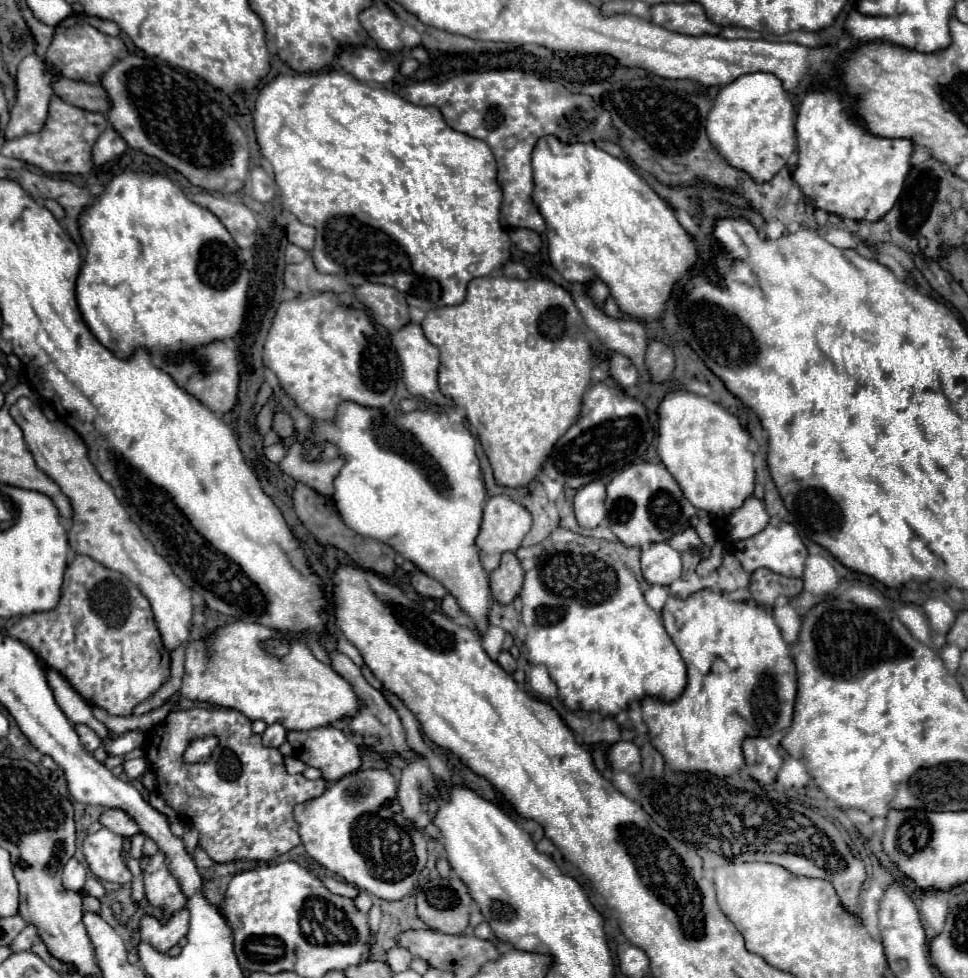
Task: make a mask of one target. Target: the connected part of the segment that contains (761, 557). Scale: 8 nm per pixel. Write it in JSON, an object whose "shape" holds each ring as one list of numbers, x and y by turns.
{"shape":[[779,522,775,526,767,524,765,530,761,530,759,534,737,542,733,546,733,554,739,558,745,572,749,572,749,574,753,574,757,568,769,568,787,578,799,578,803,574,803,562,807,558,807,548,805,548,803,540,799,538,797,530,789,522]]}

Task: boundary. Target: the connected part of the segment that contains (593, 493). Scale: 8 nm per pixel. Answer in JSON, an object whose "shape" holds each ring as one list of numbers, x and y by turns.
{"shape":[[591,482,575,494,573,508,581,528,597,528,603,522,607,515,605,496,607,492,603,482]]}

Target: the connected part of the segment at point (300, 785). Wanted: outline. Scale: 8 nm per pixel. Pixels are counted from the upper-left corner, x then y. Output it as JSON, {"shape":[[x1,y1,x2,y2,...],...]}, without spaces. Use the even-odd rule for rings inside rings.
{"shape":[[191,708,191,710,173,710,161,728,161,738,153,744,155,754,145,754,151,770,157,776,157,792,169,808,173,808,181,822,191,824,199,832,199,844,217,864,227,862,271,862,277,856,295,848,301,840,297,834,297,822,293,820,293,806,305,802,313,796,319,796,327,782,325,780,307,780,303,774,287,774,283,768,283,756,277,748,265,748,261,736,253,734,251,720,237,710,229,708],[207,736,217,736,219,746,211,752,211,758,199,764,189,764,183,760,183,752,193,740]]}

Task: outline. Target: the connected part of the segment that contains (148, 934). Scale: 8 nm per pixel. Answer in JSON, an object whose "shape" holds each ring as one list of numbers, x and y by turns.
{"shape":[[185,908,175,912,165,924,161,924,153,916,145,916,141,920,141,940,151,944,159,952,167,952,183,936,187,936,187,928,189,928,189,912]]}

